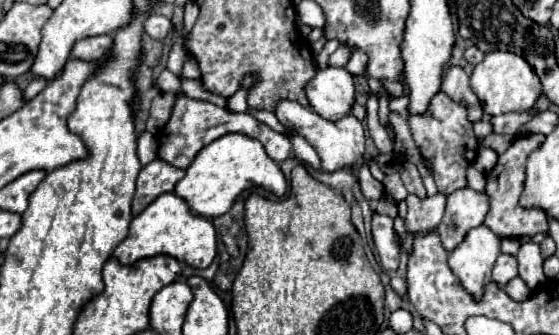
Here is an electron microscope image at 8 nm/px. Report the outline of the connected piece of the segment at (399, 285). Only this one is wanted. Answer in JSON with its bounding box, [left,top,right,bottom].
[391,252,407,298]

